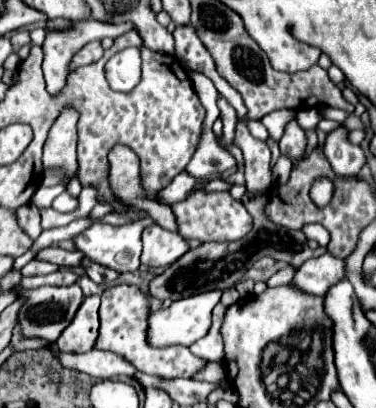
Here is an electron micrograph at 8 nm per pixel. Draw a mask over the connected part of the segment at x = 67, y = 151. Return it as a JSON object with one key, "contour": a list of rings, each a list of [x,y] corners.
{"contour":[[[66,108],[52,126],[51,139],[45,142],[42,163],[45,168],[63,168],[67,180],[73,178],[77,170],[77,122],[79,113]]]}

